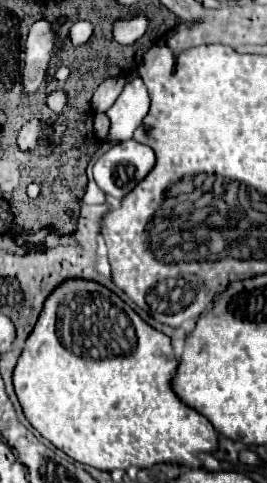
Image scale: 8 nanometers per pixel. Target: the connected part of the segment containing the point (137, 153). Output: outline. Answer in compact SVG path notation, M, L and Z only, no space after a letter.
M129 139L113 145L95 161L93 177L107 195L121 199L151 171L153 163L153 149Z

